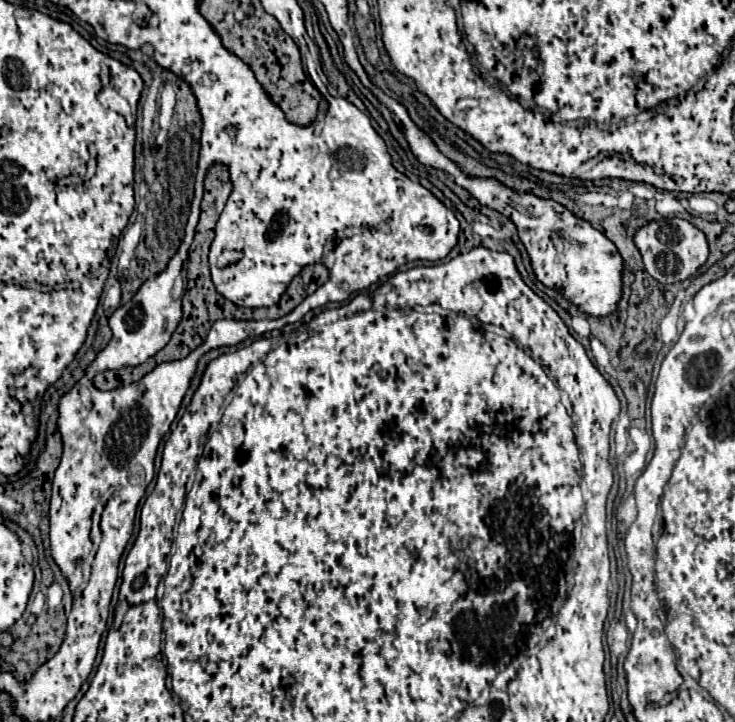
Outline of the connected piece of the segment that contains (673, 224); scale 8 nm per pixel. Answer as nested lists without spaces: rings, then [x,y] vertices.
[[[662,218],[662,220],[648,222],[646,226],[638,228],[638,232],[634,236],[634,244],[642,254],[646,272],[662,284],[686,280],[688,276],[696,274],[696,270],[708,258],[706,236],[684,218]]]

